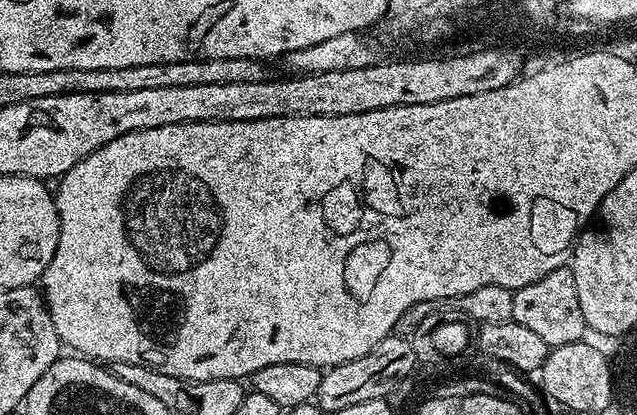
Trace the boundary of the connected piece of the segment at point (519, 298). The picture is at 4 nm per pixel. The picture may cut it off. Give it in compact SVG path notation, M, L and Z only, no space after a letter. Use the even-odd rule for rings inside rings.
M569 267L549 271L549 275L537 279L537 283L514 290L514 294L511 320L521 323L521 327L529 327L529 331L545 339L547 346L568 345L584 340L588 327L577 299L577 279L573 279L573 271Z

